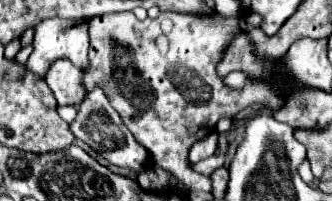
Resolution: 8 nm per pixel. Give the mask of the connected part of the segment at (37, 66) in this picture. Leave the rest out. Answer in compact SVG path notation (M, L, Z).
M43 20L39 26L35 26L32 46L26 67L39 76L45 77L50 64L60 58L67 58L85 70L89 62L87 20Z

